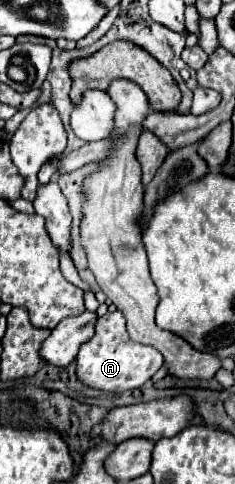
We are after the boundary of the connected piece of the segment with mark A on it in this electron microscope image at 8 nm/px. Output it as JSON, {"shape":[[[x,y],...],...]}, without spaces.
{"shape":[[[108,311],[96,321],[94,337],[80,347],[80,353],[74,363],[76,377],[82,385],[106,393],[124,393],[128,389],[138,389],[148,379],[152,379],[152,375],[162,367],[164,357],[156,349],[132,341],[126,331],[124,315],[120,311]]]}

